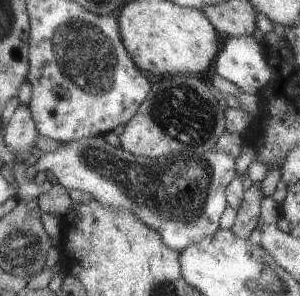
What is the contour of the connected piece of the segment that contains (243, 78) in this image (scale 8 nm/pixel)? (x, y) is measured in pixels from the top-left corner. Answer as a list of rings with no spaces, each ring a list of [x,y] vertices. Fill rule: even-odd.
[[[231,36],[218,55],[216,71],[241,91],[256,95],[273,79],[266,56],[266,47],[255,37]]]

